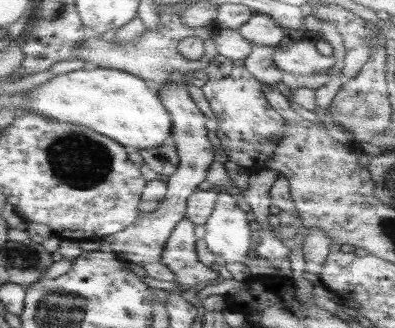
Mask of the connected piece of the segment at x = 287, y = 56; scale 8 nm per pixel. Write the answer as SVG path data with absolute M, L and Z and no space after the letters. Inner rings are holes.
M297 39L287 47L274 48L272 63L288 75L327 73L334 65L333 56L323 56L314 48L311 39Z

